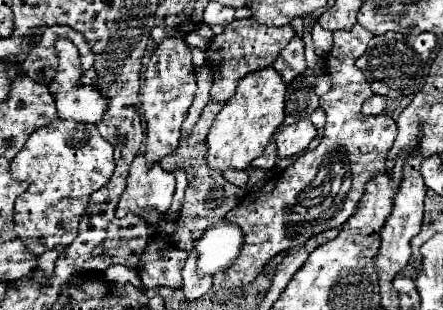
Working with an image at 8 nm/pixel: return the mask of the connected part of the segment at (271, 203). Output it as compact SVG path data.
M355 23L351 31L333 31L333 37L335 45L325 57L333 89L321 97L321 107L327 113L325 135L313 151L299 155L265 189L247 193L243 203L227 213L225 219L243 231L243 245L233 265L213 275L213 289L243 287L255 279L273 255L303 245L321 231L343 225L353 215L365 183L385 169L385 157L395 141L397 125L391 117L365 117L361 113L363 101L373 91L367 77L355 67L355 59L365 53L373 33Z

